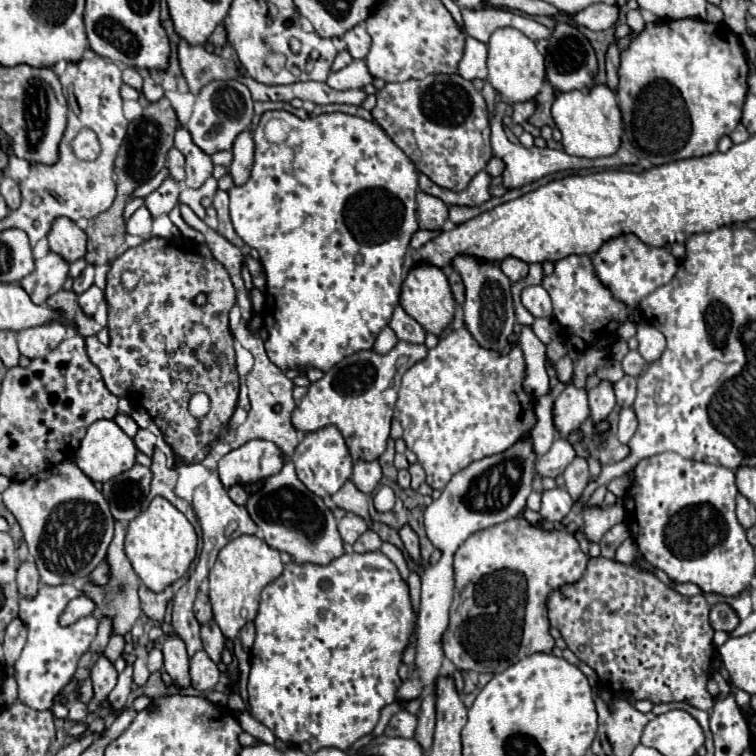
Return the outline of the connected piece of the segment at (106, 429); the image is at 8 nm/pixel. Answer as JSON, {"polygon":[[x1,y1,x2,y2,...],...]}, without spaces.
{"polygon":[[98,420,94,422,86,436,80,442,80,448,76,450,76,466,94,482,106,482,126,470,130,470,136,464,136,444,130,436,124,434,124,430,114,420]]}

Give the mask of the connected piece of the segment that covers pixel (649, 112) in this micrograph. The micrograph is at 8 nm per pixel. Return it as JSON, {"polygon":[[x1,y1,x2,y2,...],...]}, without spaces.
{"polygon":[[700,18,646,22,644,30,630,40,628,48,620,50,616,94,624,124,622,142,632,144,640,156,656,166,712,154,718,140,730,134,740,122,748,92,748,70,748,56,740,36,726,28,724,22,712,24]]}

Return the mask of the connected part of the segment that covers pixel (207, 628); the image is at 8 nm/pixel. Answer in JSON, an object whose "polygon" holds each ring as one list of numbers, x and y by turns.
{"polygon":[[214,620,202,624,202,626,200,626,200,636,202,636,204,650,208,652,208,656,210,656,214,662,220,662,222,650,224,650,224,634,220,632,218,624,216,624]]}

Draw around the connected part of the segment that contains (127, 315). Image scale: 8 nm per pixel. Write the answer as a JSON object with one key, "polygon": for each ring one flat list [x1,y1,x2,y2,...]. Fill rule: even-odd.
{"polygon":[[150,238,136,248,128,248,110,264,104,294,108,302,110,344,104,346,96,336,88,336,88,358,94,366,98,366,112,394,128,398,136,408,144,408,154,424,162,430,174,452,184,462,194,462,196,454,202,452,208,442,228,424,230,416,236,410,240,388,240,376,234,358,234,338,228,328,228,312,236,304,236,292,226,268,222,268,222,264,214,260,212,252,204,244,176,248,164,238],[124,270,134,270,140,276,134,292,124,292,120,286,120,274],[198,294,206,294,204,306,194,304,194,298],[196,392,204,392,212,400,212,408,204,418,194,418,188,412,188,400]]}

